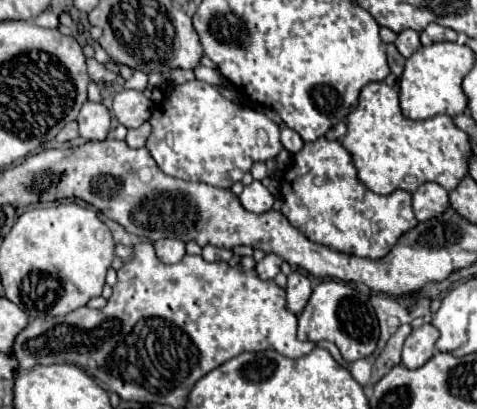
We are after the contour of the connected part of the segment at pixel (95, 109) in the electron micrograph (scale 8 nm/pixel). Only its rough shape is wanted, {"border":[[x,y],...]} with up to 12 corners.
{"border":[[87,101],[77,117],[85,141],[103,141],[109,109]]}

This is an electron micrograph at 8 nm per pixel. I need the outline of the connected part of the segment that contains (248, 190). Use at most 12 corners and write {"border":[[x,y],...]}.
{"border":[[253,181],[239,195],[251,213],[267,213],[273,195],[261,181]]}

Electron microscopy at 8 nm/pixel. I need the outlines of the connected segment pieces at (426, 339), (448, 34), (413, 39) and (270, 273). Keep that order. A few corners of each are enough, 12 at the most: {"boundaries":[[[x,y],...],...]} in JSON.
{"boundaries":[[[413,329],[403,345],[403,365],[417,369],[433,355],[439,331]],[[431,23],[421,31],[421,43],[457,41],[453,29]],[[413,29],[399,33],[395,47],[403,57],[421,47]],[[265,255],[255,265],[259,279],[273,279],[281,259]]]}

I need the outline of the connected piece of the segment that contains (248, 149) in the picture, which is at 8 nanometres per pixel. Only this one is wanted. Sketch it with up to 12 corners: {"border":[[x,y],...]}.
{"border":[[197,79],[153,109],[163,173],[221,189],[283,149],[279,125]]}

